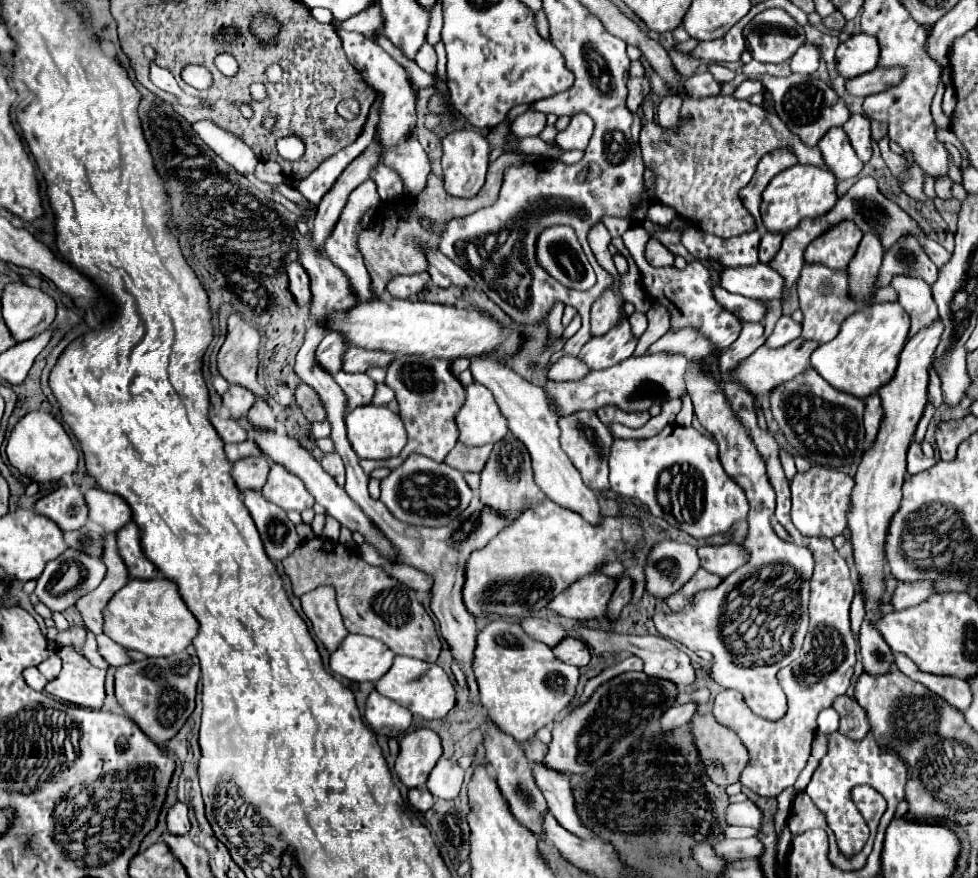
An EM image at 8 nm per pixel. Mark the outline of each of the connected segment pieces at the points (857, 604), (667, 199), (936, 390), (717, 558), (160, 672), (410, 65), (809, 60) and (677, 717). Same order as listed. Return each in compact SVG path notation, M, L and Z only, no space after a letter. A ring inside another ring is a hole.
M859 583L857 584L856 592L854 599L850 606L850 622L852 631L858 635L863 618L865 615L864 602L863 602L863 593Z
M711 96L703 100L683 98L681 108L681 132L675 134L673 130L663 130L659 124L647 122L641 130L641 150L643 150L643 162L645 168L653 170L657 174L657 196L663 204L675 208L675 212L697 226L703 232L731 238L745 234L747 230L755 230L755 220L747 212L747 208L739 202L739 190L749 184L749 180L755 174L757 162L769 154L771 150L789 148L795 152L795 156L801 160L801 164L813 164L813 166L825 166L823 156L819 148L807 148L787 126L783 126L781 118L773 112L767 112L761 106L753 106L747 100L735 100L733 96Z
M933 366L929 370L929 383L928 383L928 403L938 408L944 401L943 391L941 389L941 381L935 372Z
M733 542L721 546L701 546L697 548L697 554L701 560L701 568L721 578L725 578L727 574L731 574L731 570L737 570L739 566L743 566L743 562L747 562L747 552Z
M187 652L167 658L147 658L119 666L115 672L115 694L127 716L159 746L175 736L195 708L197 682L201 678L199 658ZM171 688L171 690L167 690Z
M381 32L373 36L373 40L381 46L392 58L399 63L410 76L412 82L420 87L437 86L437 78L425 71L421 70L415 63L415 61L409 60L403 56L403 53L399 48L393 46L390 40L388 40Z
M803 44L795 56L791 58L791 72L795 74L815 74L819 66L819 48L811 44Z
M689 702L685 706L673 706L673 708L669 708L661 716L661 720L659 720L661 722L661 730L663 732L669 732L669 730L675 730L675 728L687 724L691 720L691 716L695 714L695 710L697 710L697 704L695 702Z

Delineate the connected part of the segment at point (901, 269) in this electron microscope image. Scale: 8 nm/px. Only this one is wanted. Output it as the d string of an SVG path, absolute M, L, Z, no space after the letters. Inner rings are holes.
M903 236L899 242L895 242L891 248L883 254L883 264L877 274L875 288L871 292L871 298L879 288L885 288L891 284L895 276L913 276L923 278L927 284L935 284L937 280L937 266L929 260L923 246L917 242L915 236Z

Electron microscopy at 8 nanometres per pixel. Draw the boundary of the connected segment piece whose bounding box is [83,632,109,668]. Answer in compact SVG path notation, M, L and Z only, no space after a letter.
M87 632L86 634L83 655L89 662L93 662L93 666L97 666L97 668L109 668L109 664L103 660L103 656L98 652L96 638L92 632Z

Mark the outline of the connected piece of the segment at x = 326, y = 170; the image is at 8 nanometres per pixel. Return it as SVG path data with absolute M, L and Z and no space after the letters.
M377 94L369 110L363 131L353 144L339 150L339 154L329 156L311 176L307 176L303 180L297 180L293 184L309 202L319 204L321 198L329 192L329 188L335 184L335 180L341 176L341 172L373 142L379 120L379 102L381 102L381 94Z

